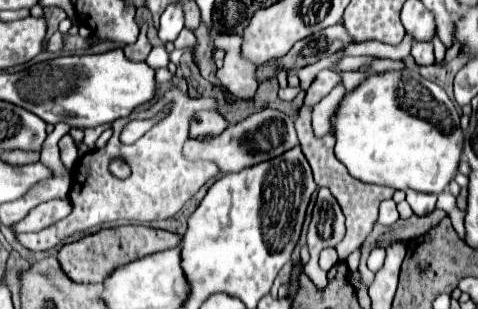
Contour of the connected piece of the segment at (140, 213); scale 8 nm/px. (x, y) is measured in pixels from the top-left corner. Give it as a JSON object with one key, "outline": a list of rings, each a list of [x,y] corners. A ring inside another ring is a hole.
{"outline":[[[170,84],[170,88],[164,92],[162,98],[152,102],[146,108],[136,108],[128,118],[116,120],[112,124],[112,138],[102,150],[94,150],[84,154],[72,168],[72,190],[70,190],[70,202],[74,206],[72,214],[64,220],[40,230],[40,232],[17,234],[17,240],[28,250],[48,250],[58,246],[64,238],[72,236],[74,232],[114,222],[114,220],[138,220],[138,222],[152,222],[152,220],[166,220],[174,216],[196,192],[202,184],[206,184],[210,178],[220,174],[216,164],[212,162],[188,162],[182,158],[182,144],[188,138],[188,124],[192,118],[192,112],[198,108],[212,108],[216,110],[216,100],[212,98],[188,98],[176,84]],[[168,102],[174,102],[172,112],[152,126],[142,138],[138,138],[132,146],[124,146],[118,136],[120,130],[130,120],[144,120],[152,118],[160,112],[160,108]],[[122,156],[130,168],[132,174],[126,180],[118,180],[108,172],[108,164],[112,158]]]}

